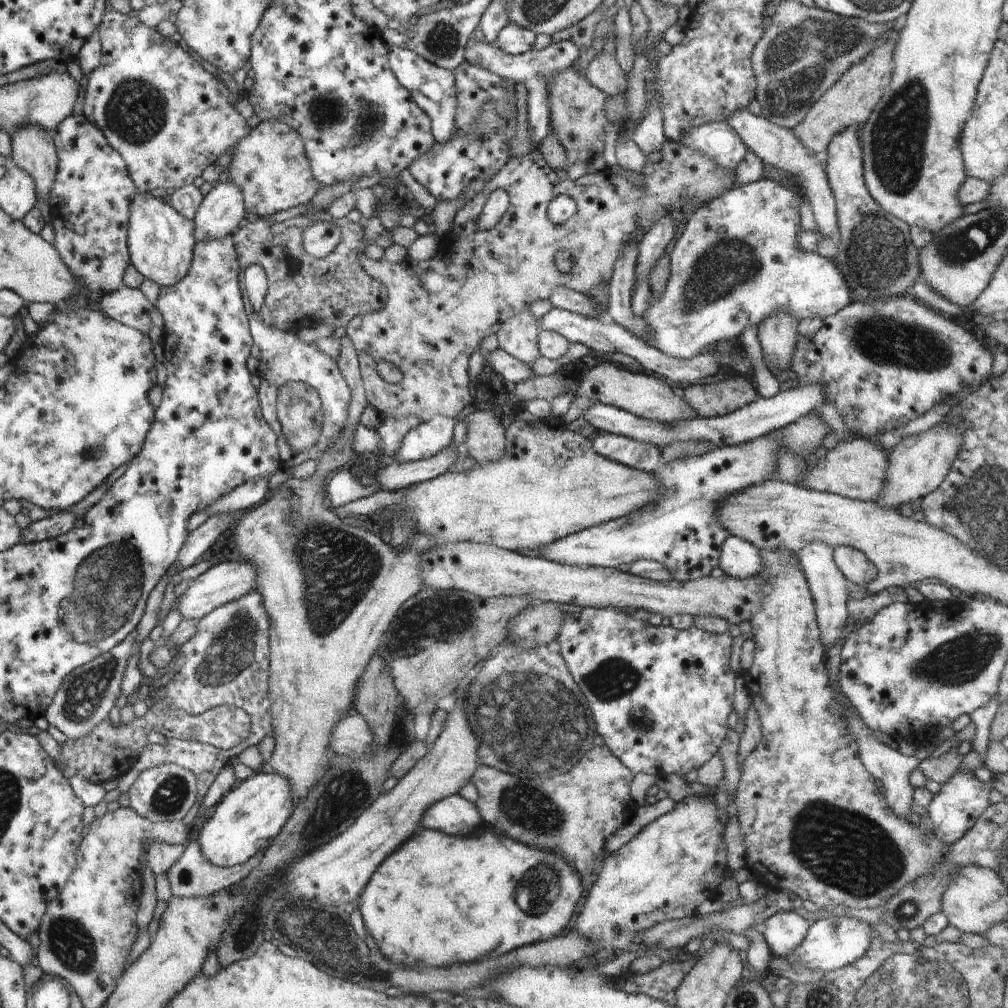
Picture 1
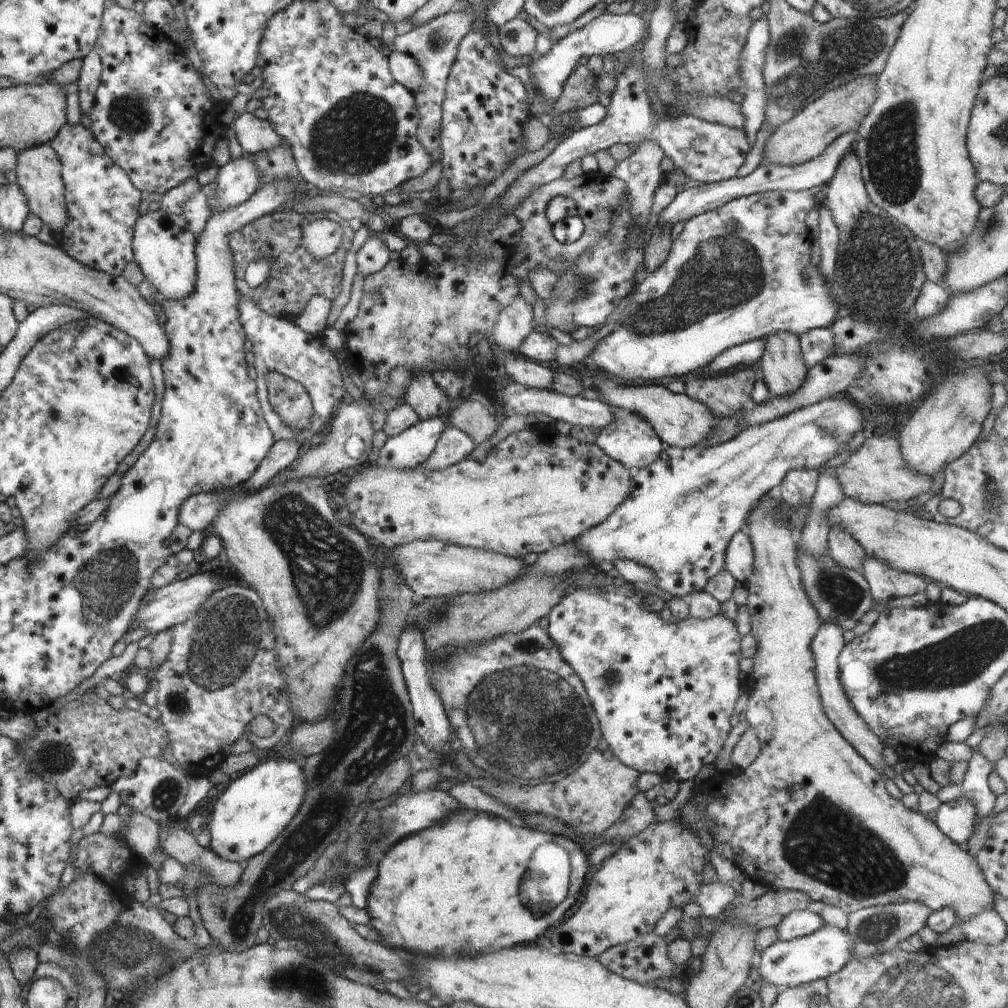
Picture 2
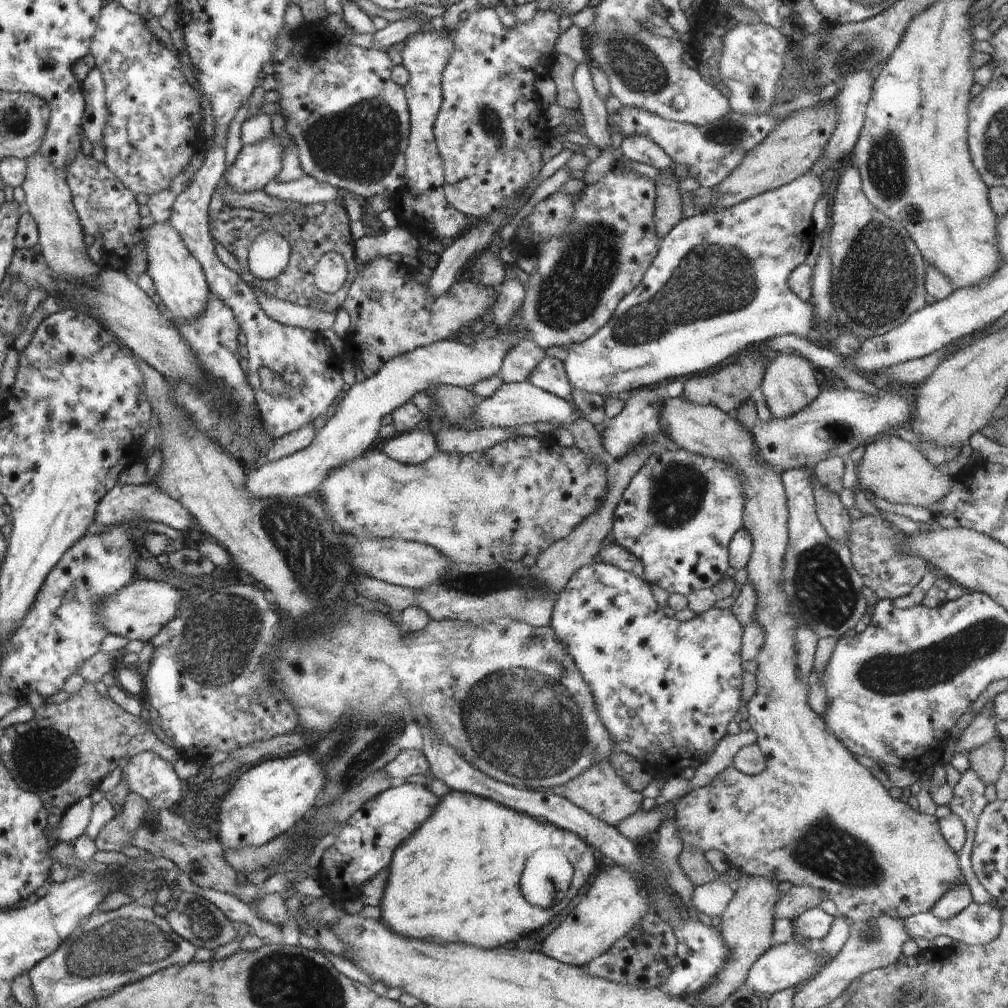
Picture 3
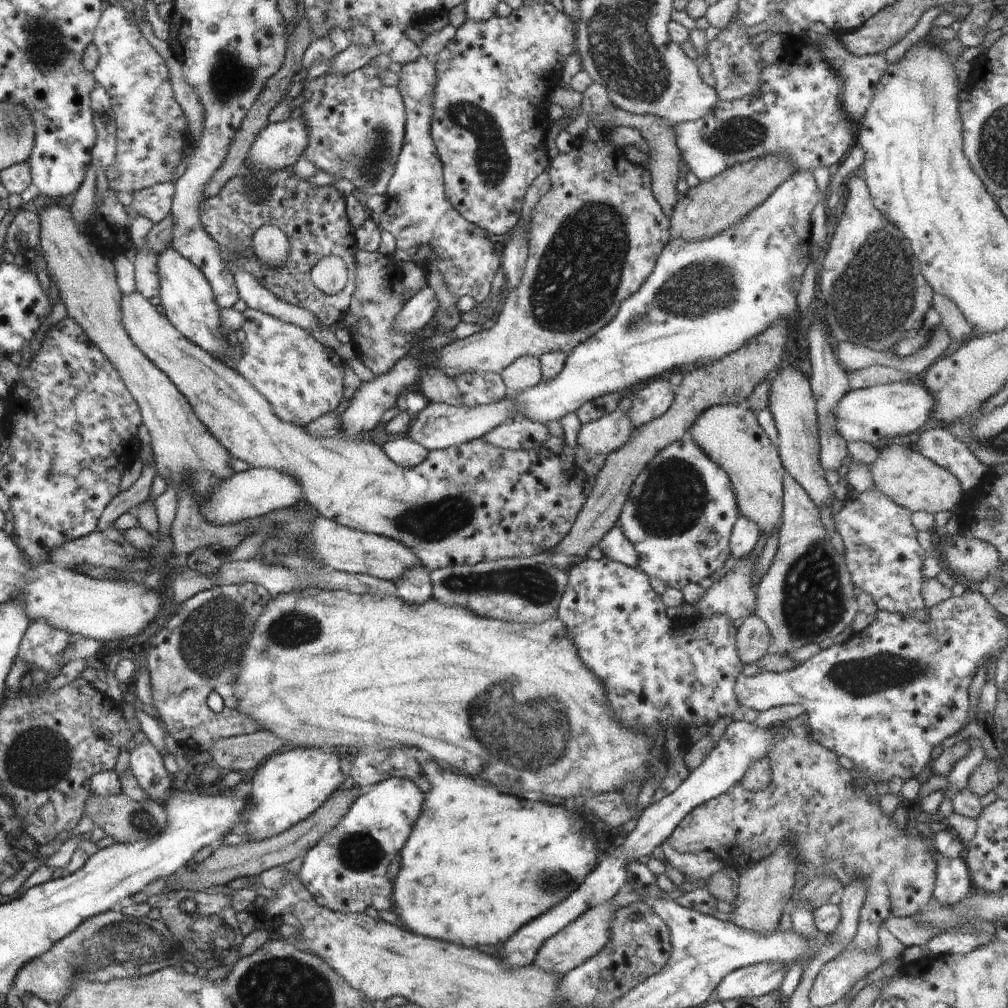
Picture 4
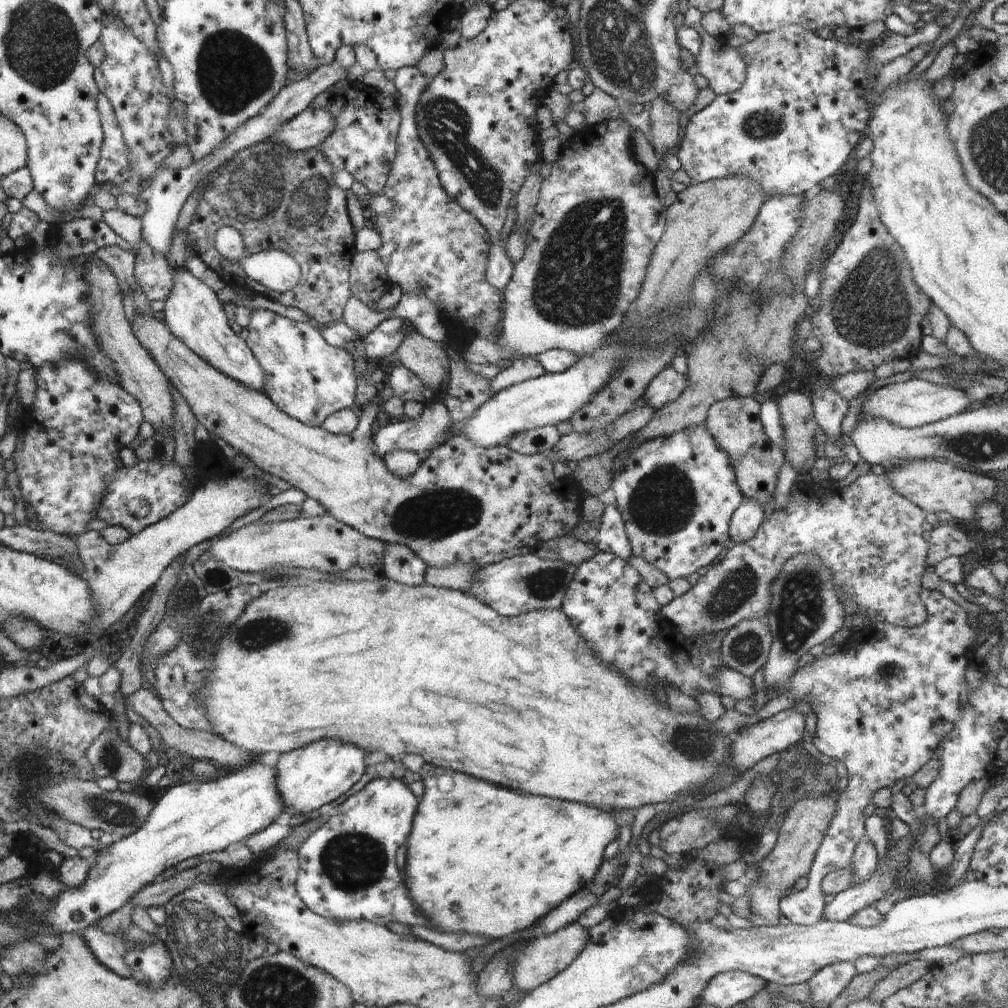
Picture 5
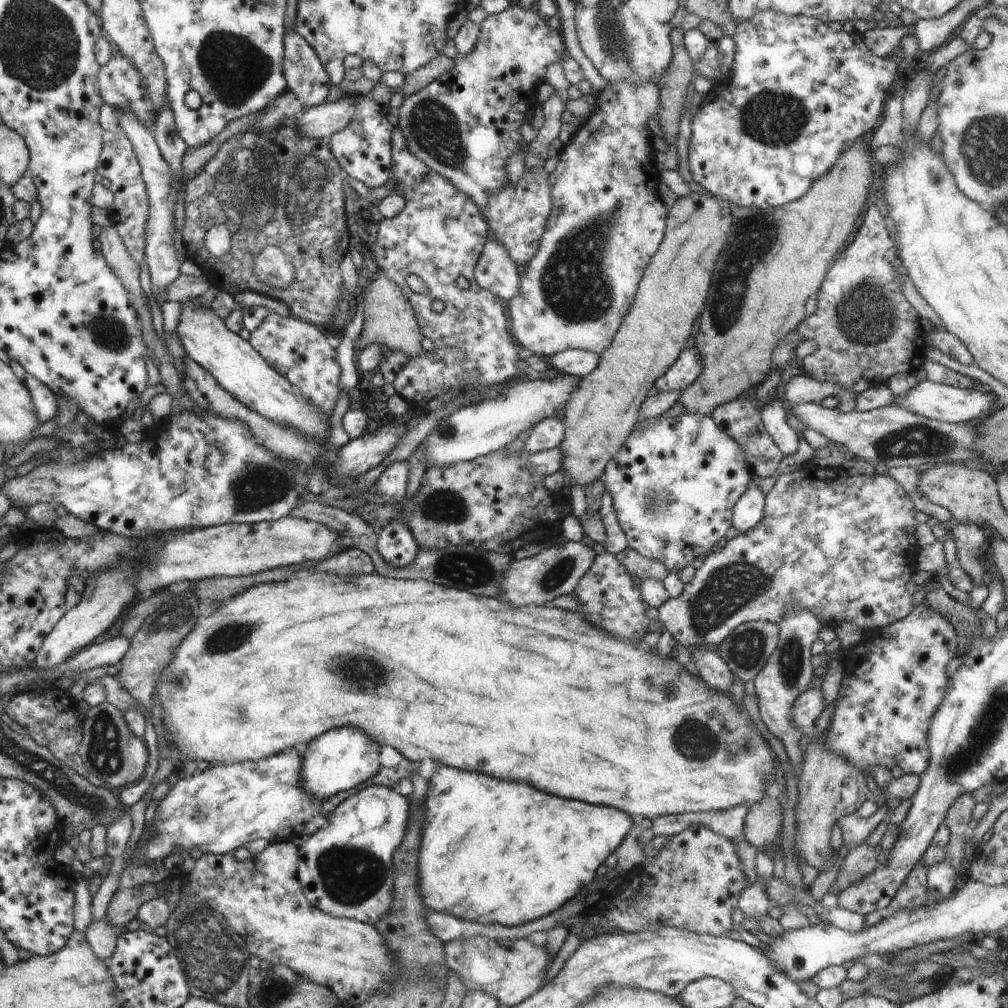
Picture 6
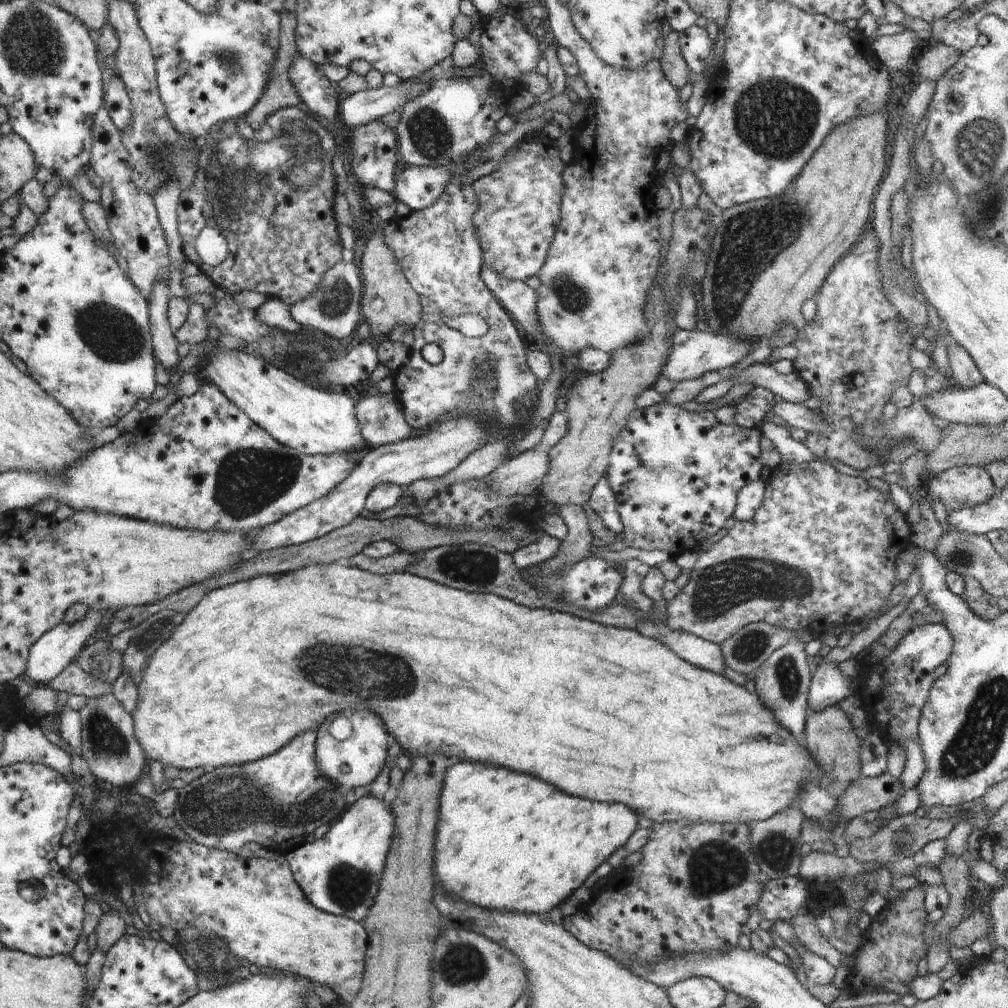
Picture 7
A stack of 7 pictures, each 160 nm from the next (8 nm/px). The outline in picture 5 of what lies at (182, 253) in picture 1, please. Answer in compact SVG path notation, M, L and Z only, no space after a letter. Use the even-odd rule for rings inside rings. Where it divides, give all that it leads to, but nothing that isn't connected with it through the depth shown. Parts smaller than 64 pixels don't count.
M174 269L173 287L169 297L165 300L164 316L168 328L188 348L199 357L203 357L214 368L243 385L257 391L265 392L267 378L262 366L255 359L248 344L237 336L226 318L223 303L218 299L216 292L203 280L197 279L187 269Z

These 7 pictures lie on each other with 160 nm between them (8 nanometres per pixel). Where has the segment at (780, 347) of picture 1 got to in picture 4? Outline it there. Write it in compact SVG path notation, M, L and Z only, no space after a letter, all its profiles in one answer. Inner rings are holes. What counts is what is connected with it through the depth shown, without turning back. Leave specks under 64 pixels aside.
M788 365L772 379L769 390L768 410L772 413L779 436L779 457L785 472L791 474L809 494L818 507L828 506L834 497L825 477L825 468L819 459L819 428L815 398L809 378L798 368Z

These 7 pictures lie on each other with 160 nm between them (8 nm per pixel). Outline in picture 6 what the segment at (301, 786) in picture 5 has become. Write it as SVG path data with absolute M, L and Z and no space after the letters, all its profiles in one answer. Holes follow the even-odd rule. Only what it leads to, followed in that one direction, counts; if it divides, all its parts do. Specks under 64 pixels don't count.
M340 726L324 732L319 739L303 747L305 761L303 766L304 788L320 801L339 792L360 786L380 771L381 747L376 740L362 732L358 726Z

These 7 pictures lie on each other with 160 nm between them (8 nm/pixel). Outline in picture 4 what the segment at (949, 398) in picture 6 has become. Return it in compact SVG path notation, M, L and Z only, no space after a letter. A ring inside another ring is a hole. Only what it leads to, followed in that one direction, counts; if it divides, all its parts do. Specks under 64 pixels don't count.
M920 381L850 389L833 408L833 425L846 444L862 441L872 445L880 438L906 436L920 430L932 416L934 403L933 396Z

